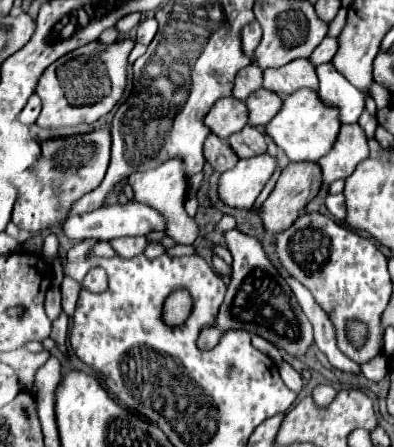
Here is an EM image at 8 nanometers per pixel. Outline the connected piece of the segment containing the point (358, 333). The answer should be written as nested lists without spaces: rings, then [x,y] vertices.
[[[350,323],[350,343],[362,347],[362,339],[366,339],[366,327],[362,327],[362,323]]]

